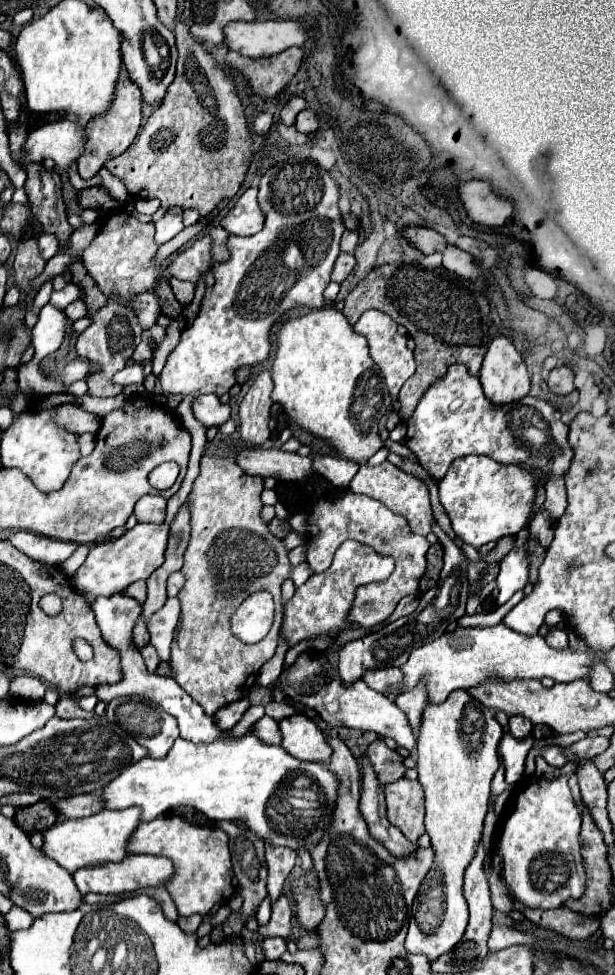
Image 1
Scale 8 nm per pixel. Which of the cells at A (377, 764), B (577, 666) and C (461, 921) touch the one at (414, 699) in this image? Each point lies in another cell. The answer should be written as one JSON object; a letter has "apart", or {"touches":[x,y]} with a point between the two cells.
{"A":"apart","B":{"touches":[414,688]},"C":{"touches":[421,720]}}

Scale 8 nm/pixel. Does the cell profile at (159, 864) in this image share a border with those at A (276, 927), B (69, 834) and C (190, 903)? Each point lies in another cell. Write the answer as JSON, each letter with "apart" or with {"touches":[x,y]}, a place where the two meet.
{"A":"apart","B":{"touches":[100,861]},"C":{"touches":[161,856]}}

